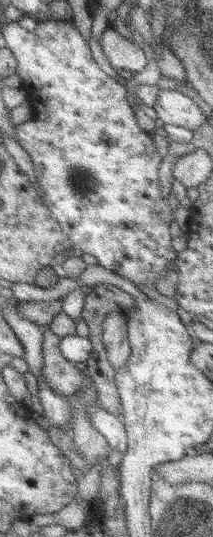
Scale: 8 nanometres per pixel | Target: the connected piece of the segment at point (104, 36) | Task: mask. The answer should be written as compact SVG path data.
M114 28L104 29L98 42L106 60L116 72L126 70L135 74L144 68L146 58L142 50L131 40L120 37Z

